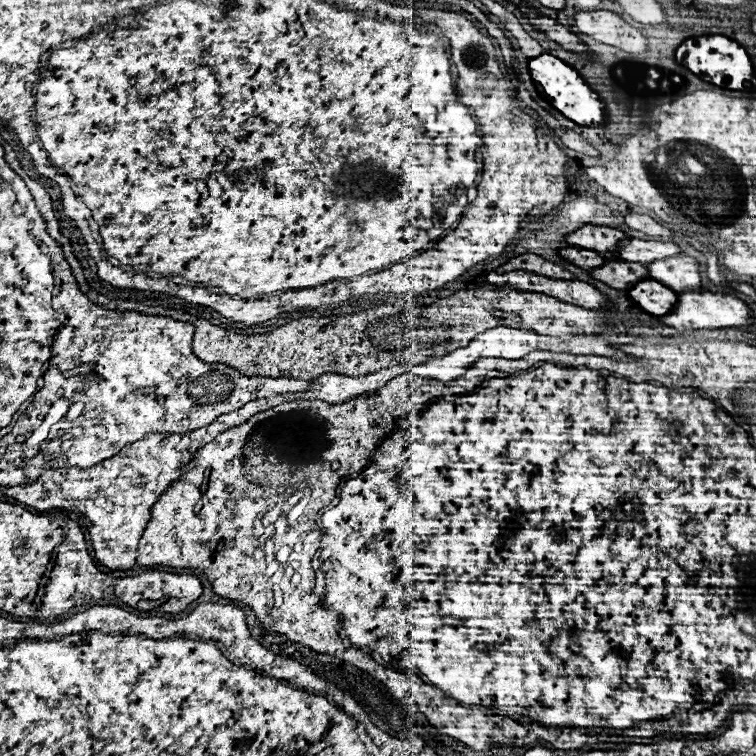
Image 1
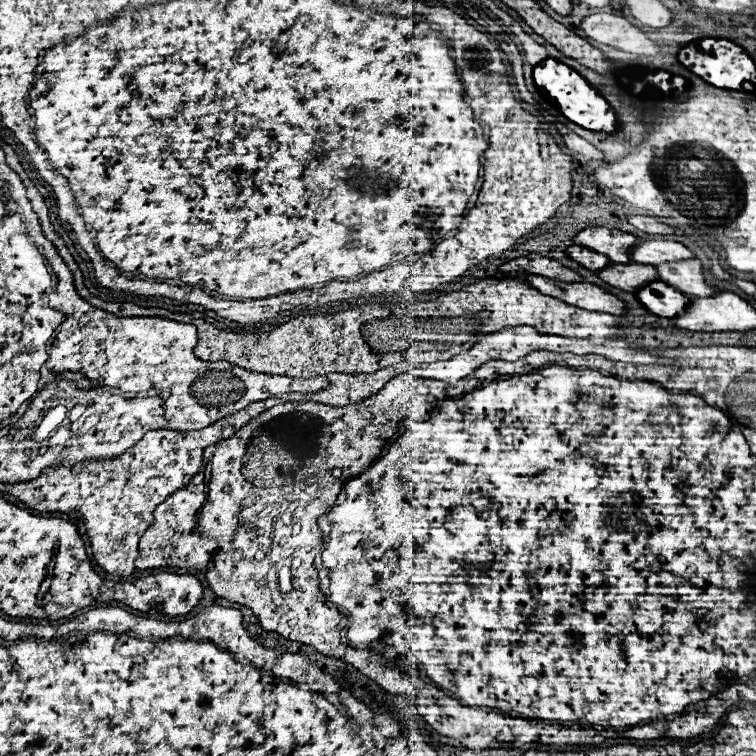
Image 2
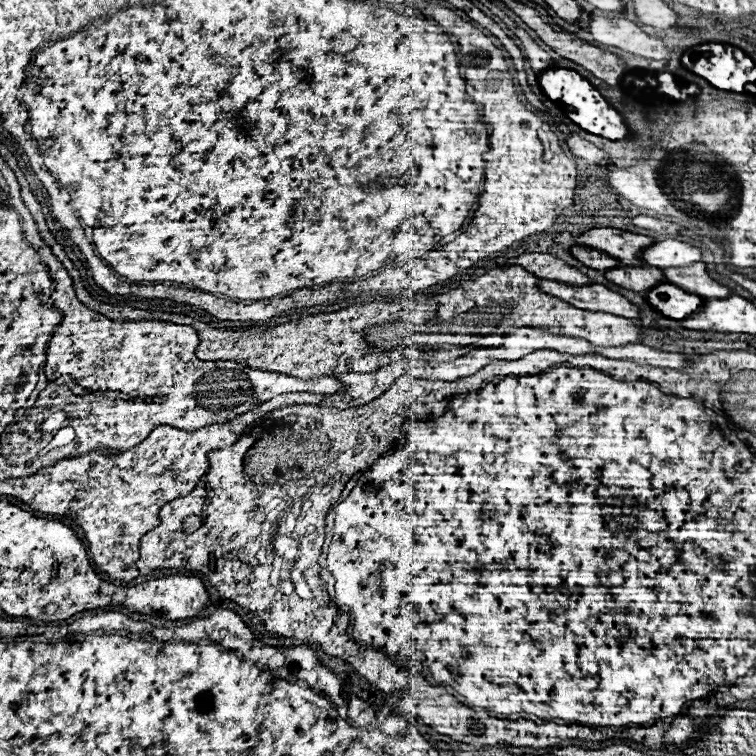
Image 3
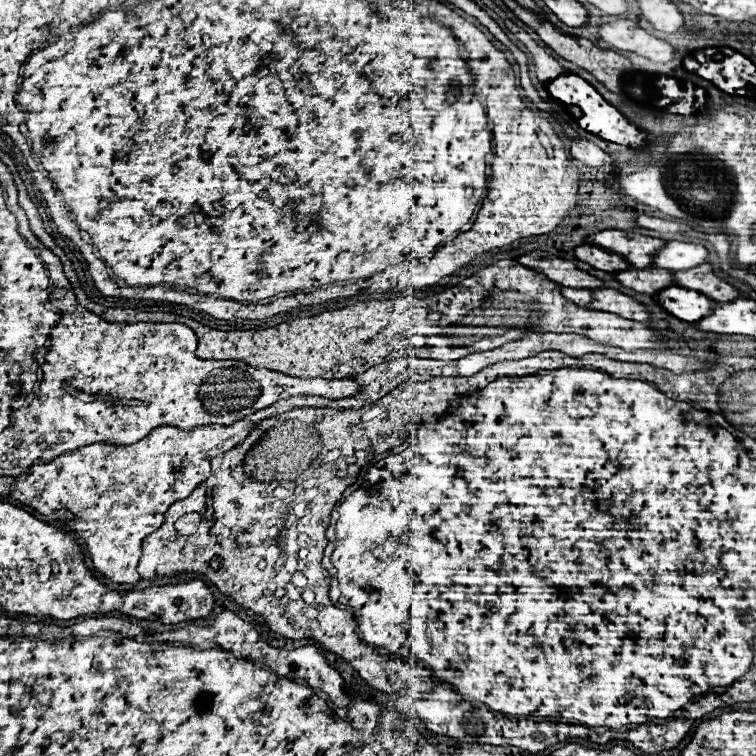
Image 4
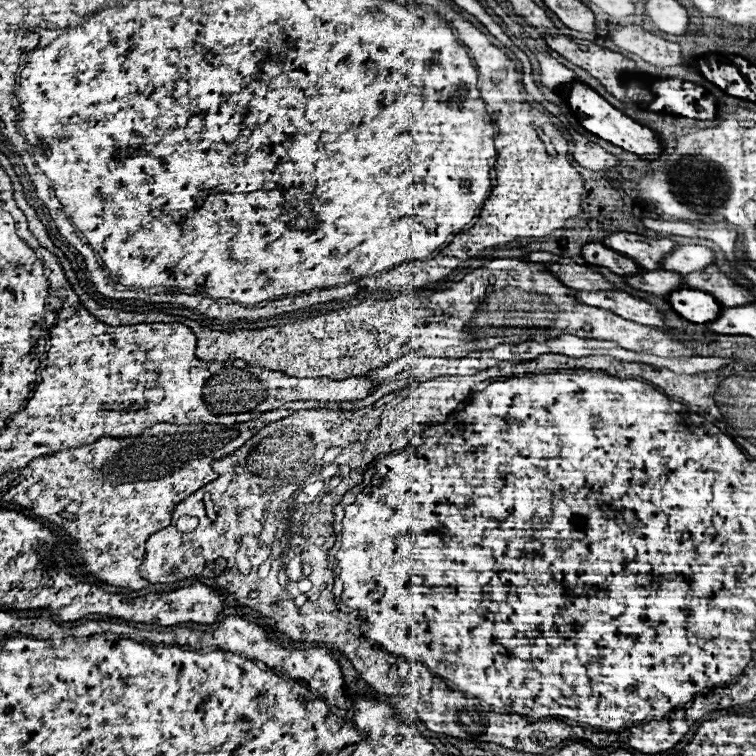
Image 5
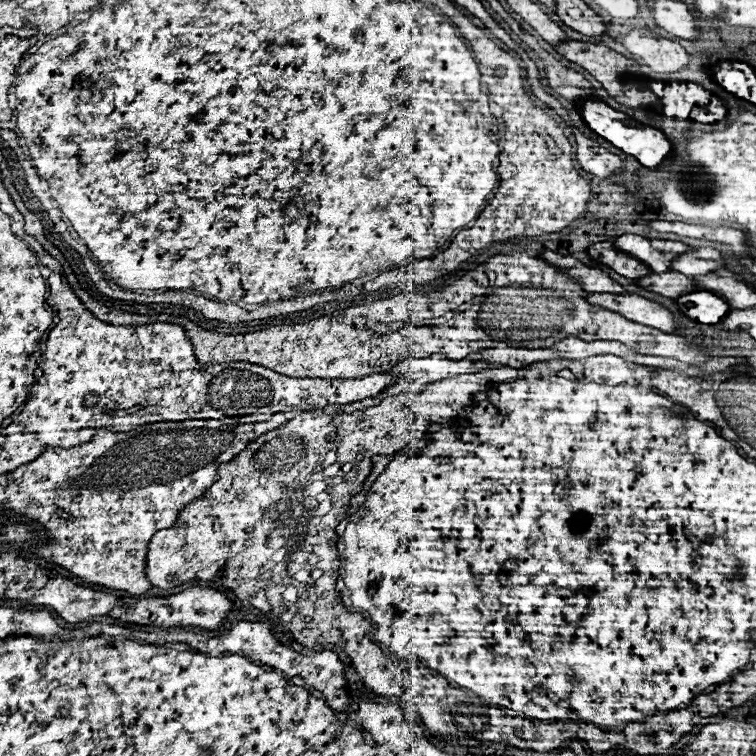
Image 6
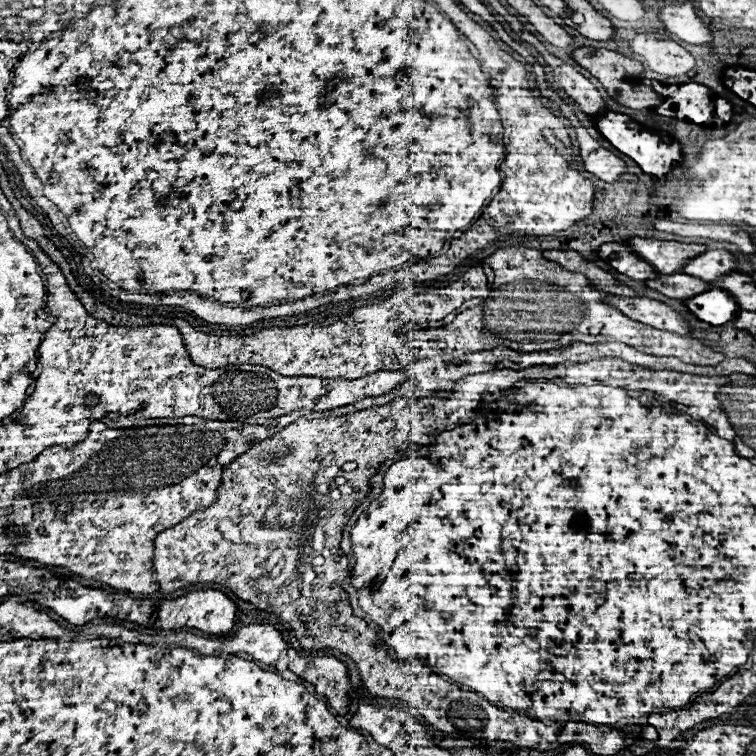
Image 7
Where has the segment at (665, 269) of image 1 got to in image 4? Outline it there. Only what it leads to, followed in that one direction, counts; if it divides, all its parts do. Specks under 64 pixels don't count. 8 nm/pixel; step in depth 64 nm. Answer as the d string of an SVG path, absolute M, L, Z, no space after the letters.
M702 264L702 268L694 268L690 272L674 272L674 274L678 280L678 286L702 292L710 296L714 302L734 302L736 298L740 298L740 292L726 280L718 278L712 272L710 264Z

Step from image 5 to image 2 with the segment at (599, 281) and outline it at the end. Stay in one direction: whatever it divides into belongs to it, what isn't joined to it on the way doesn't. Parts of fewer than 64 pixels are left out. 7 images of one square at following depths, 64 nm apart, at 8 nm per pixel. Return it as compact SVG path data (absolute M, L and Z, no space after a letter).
M528 254L528 256L520 256L514 258L506 264L502 264L498 268L500 274L506 272L516 272L516 270L526 270L528 274L536 274L536 276L546 276L552 280L566 280L566 282L584 282L584 278L580 274L576 274L574 270L562 266L558 260L554 258L546 258L540 254Z

